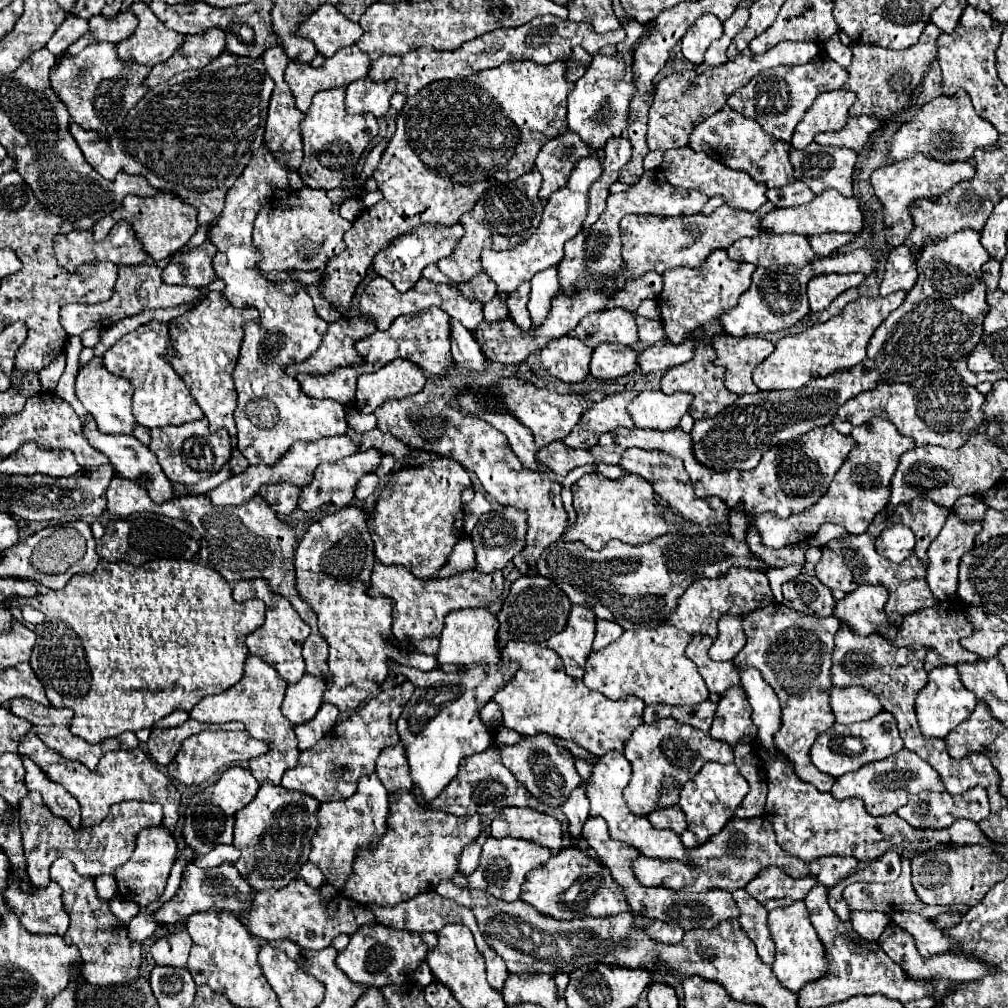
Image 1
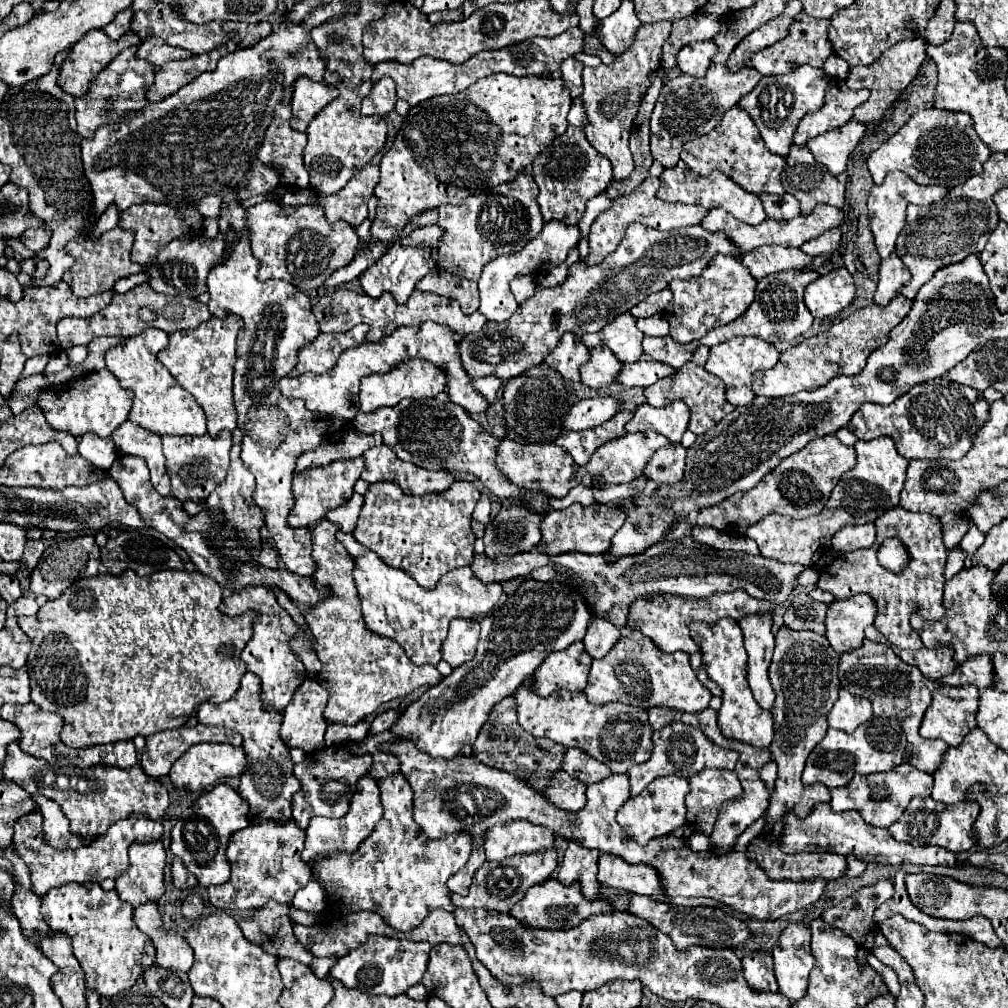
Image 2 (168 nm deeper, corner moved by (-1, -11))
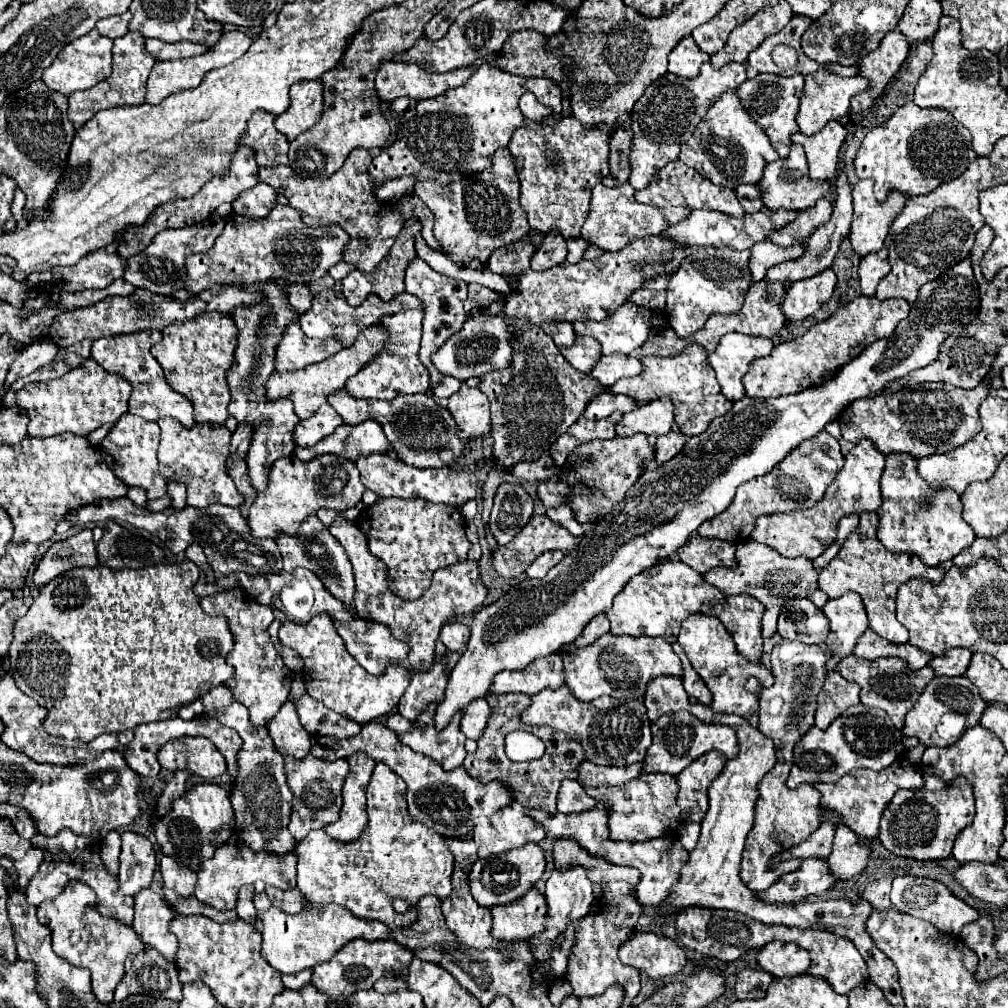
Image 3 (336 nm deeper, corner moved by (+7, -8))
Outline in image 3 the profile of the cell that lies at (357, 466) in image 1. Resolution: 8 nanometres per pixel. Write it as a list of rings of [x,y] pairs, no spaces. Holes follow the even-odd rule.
[[[320,455],[312,461],[300,461],[298,457],[282,457],[274,461],[268,477],[268,487],[260,491],[248,511],[248,527],[254,537],[294,535],[306,517],[316,515],[320,507],[332,511],[346,511],[362,501],[366,487],[360,481],[360,473],[354,461],[346,461],[338,455]]]

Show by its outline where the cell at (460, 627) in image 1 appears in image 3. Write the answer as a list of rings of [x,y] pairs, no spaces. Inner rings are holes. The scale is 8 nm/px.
[[[458,621],[446,623],[440,631],[440,639],[448,651],[462,651],[466,647],[468,637],[470,637],[470,629]]]

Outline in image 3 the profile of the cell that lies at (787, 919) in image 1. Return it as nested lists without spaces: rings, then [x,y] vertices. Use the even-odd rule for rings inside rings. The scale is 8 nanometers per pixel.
[[[772,941],[756,955],[760,969],[768,971],[776,979],[802,975],[810,967],[810,953],[802,947],[786,941]]]

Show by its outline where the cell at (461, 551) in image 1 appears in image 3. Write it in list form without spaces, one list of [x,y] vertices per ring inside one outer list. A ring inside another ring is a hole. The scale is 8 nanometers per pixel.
[[[534,515],[526,523],[526,527],[520,529],[520,533],[508,545],[498,547],[494,551],[492,563],[494,563],[494,569],[496,569],[498,575],[502,575],[502,577],[520,577],[540,553],[544,553],[544,551],[556,551],[556,549],[560,549],[560,551],[566,553],[566,551],[570,551],[570,549],[574,549],[578,545],[578,539],[580,537],[570,535],[560,523],[554,523],[546,515]]]

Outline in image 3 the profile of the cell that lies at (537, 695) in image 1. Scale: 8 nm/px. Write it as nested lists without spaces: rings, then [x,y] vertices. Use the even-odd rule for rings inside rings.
[[[566,685],[558,689],[544,689],[532,697],[530,709],[522,713],[522,721],[528,725],[550,725],[566,735],[578,739],[586,751],[586,759],[596,765],[632,765],[644,761],[652,743],[650,721],[646,707],[638,699],[618,701],[614,697],[598,697],[594,701],[578,701]]]

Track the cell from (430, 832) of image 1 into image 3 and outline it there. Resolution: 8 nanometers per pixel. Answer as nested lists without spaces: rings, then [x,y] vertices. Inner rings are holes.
[[[376,765],[374,775],[370,779],[368,825],[356,841],[342,843],[328,837],[320,829],[320,831],[308,833],[308,837],[296,845],[294,853],[298,857],[298,889],[304,893],[304,897],[310,903],[316,903],[316,905],[336,903],[350,909],[356,917],[386,921],[386,925],[390,927],[406,927],[416,919],[416,913],[404,913],[404,915],[394,913],[392,897],[402,897],[404,901],[416,903],[424,895],[434,893],[436,897],[442,899],[442,897],[448,897],[448,893],[452,891],[450,875],[454,869],[454,857],[446,845],[446,839],[434,833],[434,829],[410,817],[406,809],[406,783],[386,765]]]

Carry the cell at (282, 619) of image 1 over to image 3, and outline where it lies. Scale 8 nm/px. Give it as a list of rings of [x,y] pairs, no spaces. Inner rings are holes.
[[[240,589],[220,591],[220,593],[214,593],[212,597],[200,599],[200,607],[206,613],[226,617],[234,637],[234,649],[226,655],[228,665],[234,667],[234,677],[230,677],[226,685],[234,693],[234,699],[248,709],[252,725],[266,725],[274,717],[274,713],[278,713],[280,705],[286,703],[290,685],[294,679],[292,671],[286,669],[280,653],[276,651],[268,635],[268,627],[274,621],[272,609],[246,601]]]

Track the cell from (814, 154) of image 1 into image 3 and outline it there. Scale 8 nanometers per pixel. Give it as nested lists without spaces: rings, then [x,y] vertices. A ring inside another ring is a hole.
[[[792,145],[790,155],[786,159],[778,159],[770,165],[766,165],[762,179],[758,181],[758,189],[762,193],[762,203],[766,209],[790,209],[790,211],[800,211],[800,209],[808,209],[812,207],[818,199],[824,197],[824,193],[830,189],[828,183],[824,181],[816,181],[808,177],[808,169],[806,169],[806,155],[802,145]]]

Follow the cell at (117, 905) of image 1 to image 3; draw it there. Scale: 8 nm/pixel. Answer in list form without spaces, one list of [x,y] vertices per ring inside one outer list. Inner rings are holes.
[[[144,889],[134,895],[134,931],[142,943],[158,949],[166,959],[174,961],[178,949],[176,937],[170,933],[172,909],[166,905],[160,893]]]

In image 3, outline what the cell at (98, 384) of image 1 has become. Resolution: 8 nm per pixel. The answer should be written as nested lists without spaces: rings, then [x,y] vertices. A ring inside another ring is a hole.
[[[88,357],[70,373],[42,381],[42,383],[28,383],[24,389],[16,393],[16,407],[26,411],[30,417],[28,435],[34,437],[52,437],[64,431],[74,435],[88,435],[96,431],[104,423],[118,421],[124,413],[128,413],[128,397],[132,393],[130,381],[122,375],[108,373],[96,365],[92,357]]]

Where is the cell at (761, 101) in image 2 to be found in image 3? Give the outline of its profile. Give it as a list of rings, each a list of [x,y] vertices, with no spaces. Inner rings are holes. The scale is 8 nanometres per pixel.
[[[756,75],[746,79],[738,87],[738,97],[748,111],[748,115],[766,131],[766,135],[772,141],[772,147],[778,151],[780,157],[786,157],[790,151],[790,137],[798,131],[796,125],[796,113],[798,113],[798,101],[804,89],[804,77],[774,77],[774,75]]]

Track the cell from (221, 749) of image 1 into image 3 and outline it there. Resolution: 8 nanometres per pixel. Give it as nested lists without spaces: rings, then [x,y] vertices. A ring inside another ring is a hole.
[[[180,737],[164,743],[158,749],[158,763],[166,771],[186,769],[202,779],[214,779],[226,771],[222,753],[206,737]]]

